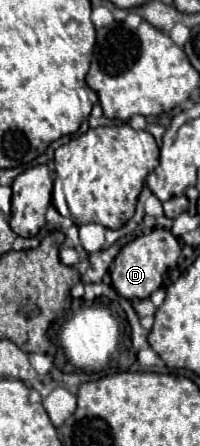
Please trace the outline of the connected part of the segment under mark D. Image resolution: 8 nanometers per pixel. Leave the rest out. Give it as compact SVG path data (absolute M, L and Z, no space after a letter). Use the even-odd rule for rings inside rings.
M154 229L150 235L136 237L134 241L126 243L114 259L114 267L112 267L112 273L110 273L112 287L116 289L118 295L122 295L126 299L146 299L146 297L150 297L150 293L154 293L156 289L162 287L164 275L170 267L177 264L180 251L182 251L180 241L168 229Z

